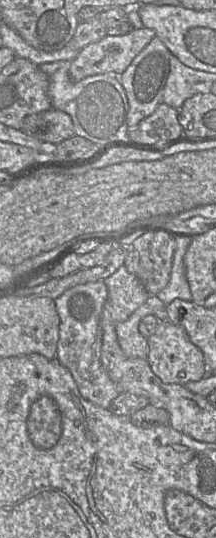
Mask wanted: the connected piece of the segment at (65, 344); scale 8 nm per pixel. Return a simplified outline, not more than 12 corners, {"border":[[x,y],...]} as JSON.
{"border":[[103,280],[54,300],[56,360],[81,396],[108,409],[120,391],[101,362]]}

